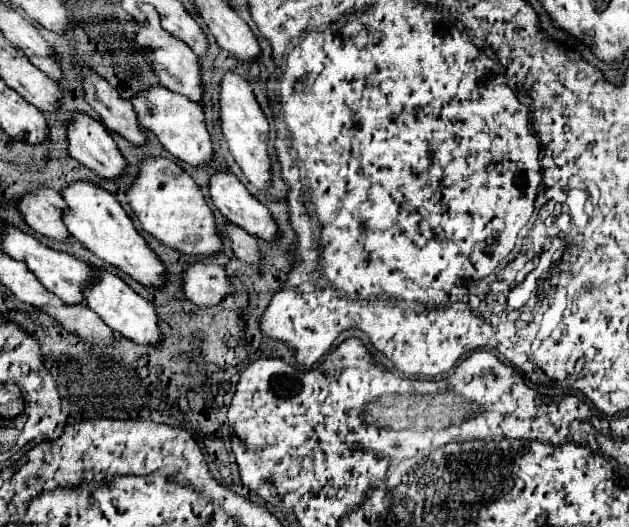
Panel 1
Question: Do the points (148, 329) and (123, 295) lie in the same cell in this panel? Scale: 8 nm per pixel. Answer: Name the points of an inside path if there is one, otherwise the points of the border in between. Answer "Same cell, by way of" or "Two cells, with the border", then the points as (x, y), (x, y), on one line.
Same cell, by way of (132, 317)

